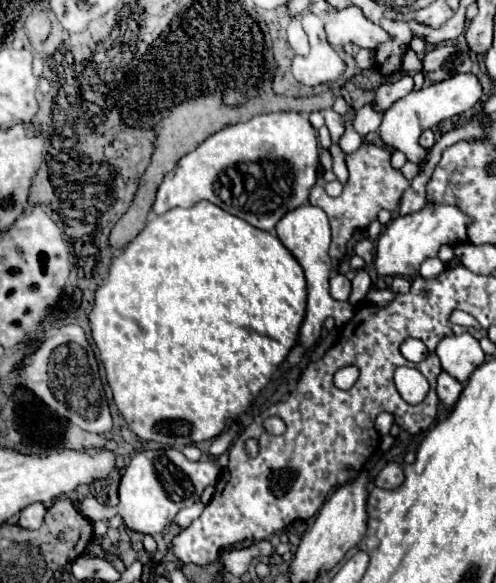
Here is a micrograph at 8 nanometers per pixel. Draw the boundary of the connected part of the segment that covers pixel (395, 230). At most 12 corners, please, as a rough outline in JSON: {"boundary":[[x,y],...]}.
{"boundary":[[426,205],[376,243],[382,277],[416,277],[440,245],[466,241],[470,217]]}

